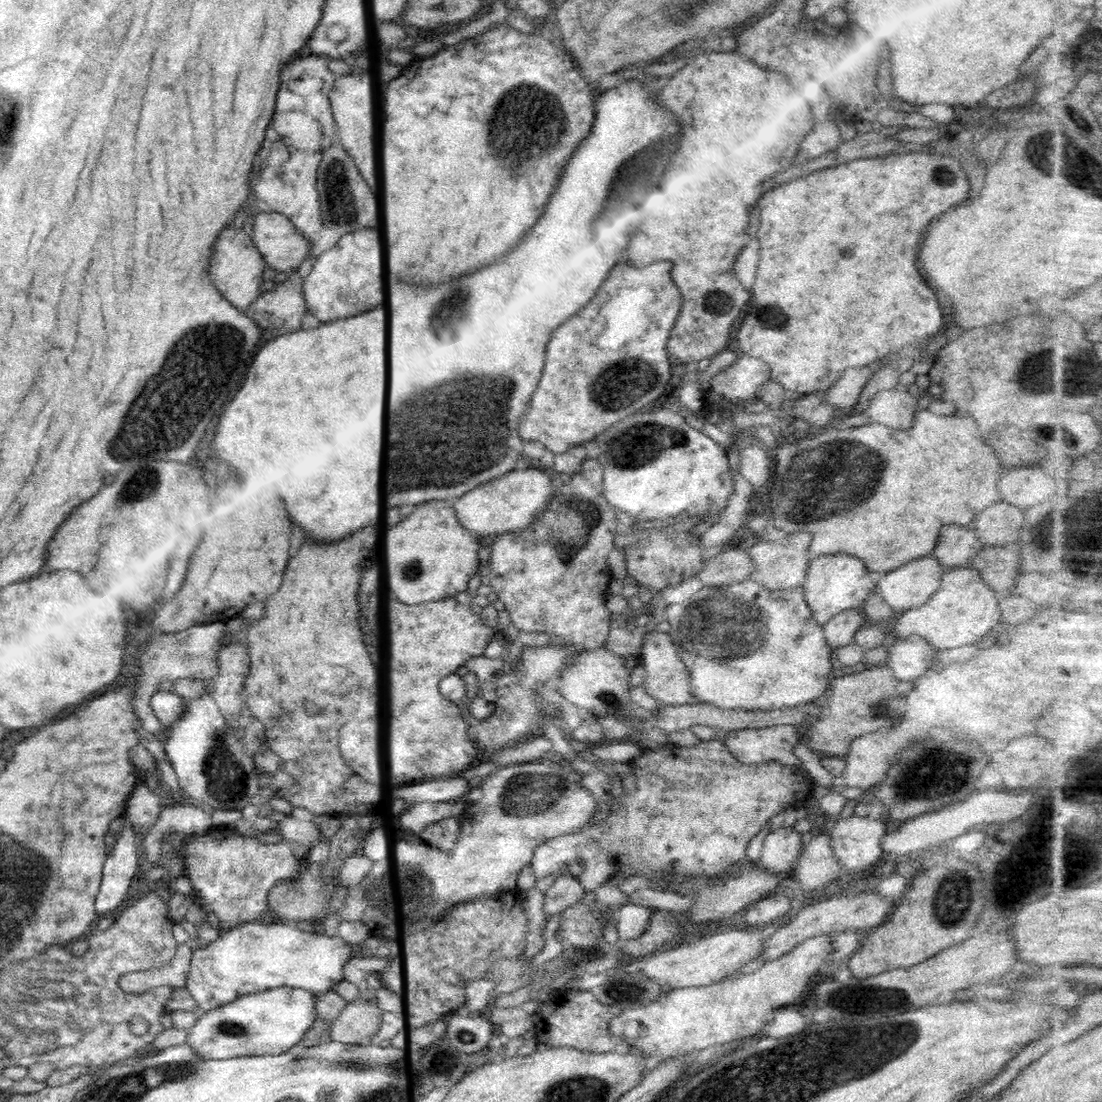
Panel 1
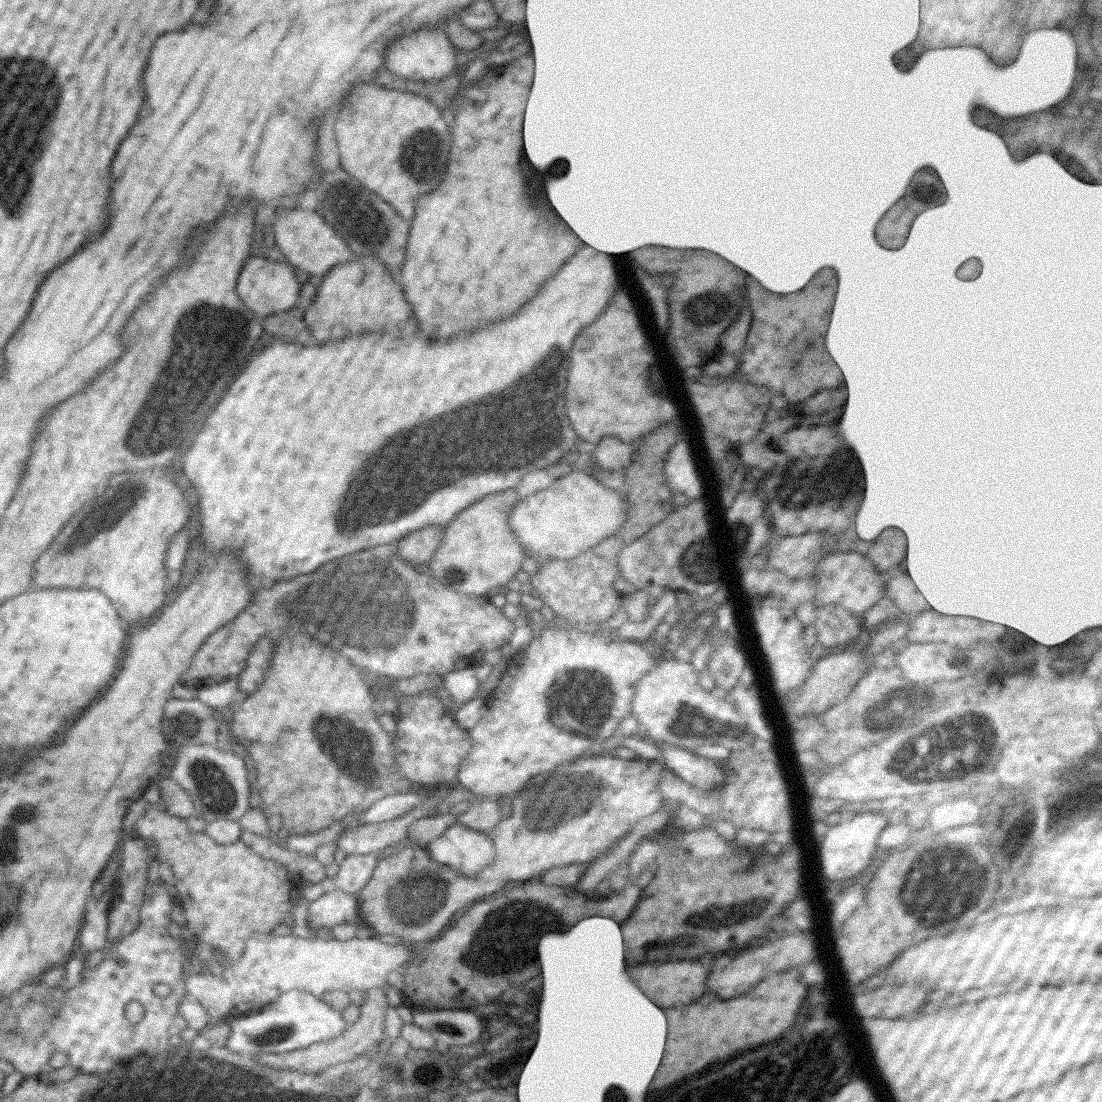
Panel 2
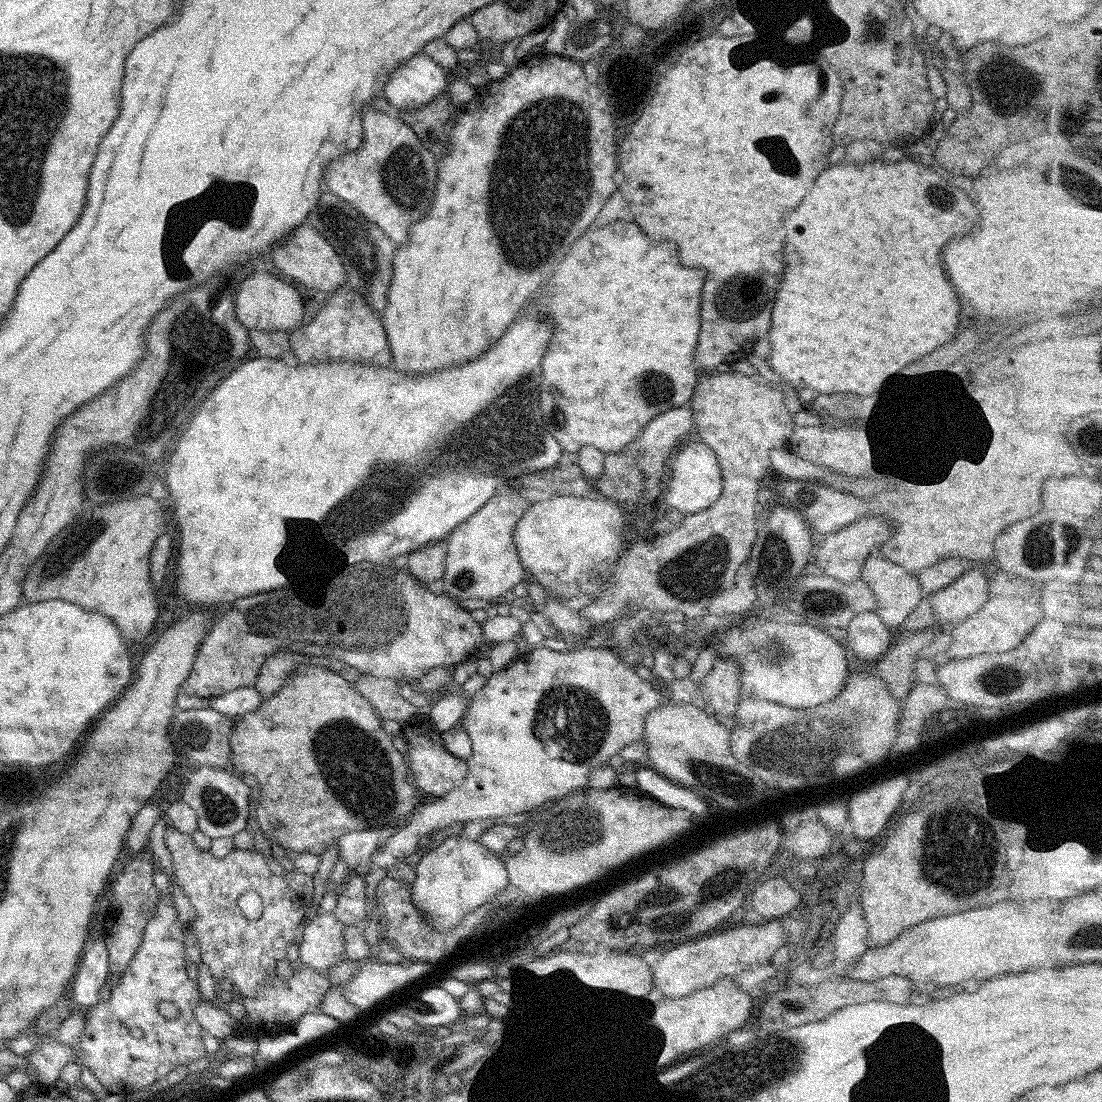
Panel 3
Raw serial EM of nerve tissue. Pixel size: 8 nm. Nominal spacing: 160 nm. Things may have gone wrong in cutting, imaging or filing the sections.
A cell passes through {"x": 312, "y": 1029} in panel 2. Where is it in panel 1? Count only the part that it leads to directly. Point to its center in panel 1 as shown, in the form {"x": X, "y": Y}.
{"x": 266, "y": 1023}

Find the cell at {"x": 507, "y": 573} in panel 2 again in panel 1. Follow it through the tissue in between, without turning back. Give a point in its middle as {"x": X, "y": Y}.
{"x": 427, "y": 558}

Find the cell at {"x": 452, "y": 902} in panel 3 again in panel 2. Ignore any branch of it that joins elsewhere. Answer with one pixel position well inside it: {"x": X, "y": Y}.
{"x": 468, "y": 850}

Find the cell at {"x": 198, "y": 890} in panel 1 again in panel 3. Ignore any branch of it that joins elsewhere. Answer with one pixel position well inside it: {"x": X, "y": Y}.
{"x": 245, "y": 951}

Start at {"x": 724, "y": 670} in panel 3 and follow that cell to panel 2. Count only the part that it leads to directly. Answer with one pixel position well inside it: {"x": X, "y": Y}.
{"x": 727, "y": 662}

